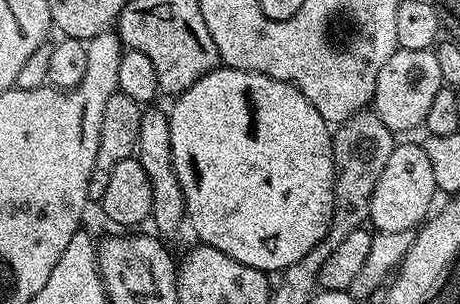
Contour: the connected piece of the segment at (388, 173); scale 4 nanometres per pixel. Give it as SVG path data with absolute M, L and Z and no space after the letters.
M398 142L380 174L379 183L371 196L369 213L370 224L377 231L387 233L403 233L420 228L430 218L434 210L433 198L439 192L435 185L435 173L431 169L431 161L427 157L424 146L418 143Z

